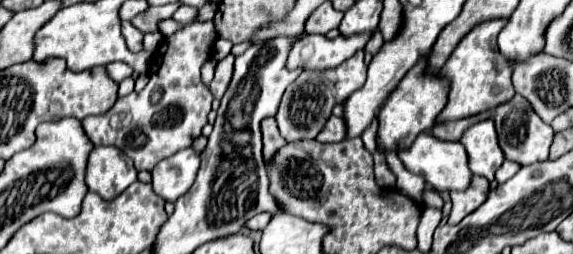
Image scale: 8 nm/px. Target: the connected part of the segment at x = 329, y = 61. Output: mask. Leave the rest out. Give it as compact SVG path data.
M302 31L296 37L298 39L294 41L294 45L290 49L286 67L304 69L304 71L326 71L326 69L338 67L342 61L352 57L356 51L364 49L366 41L372 35L370 33L352 35L352 37L338 35L336 39L328 39L324 35Z

